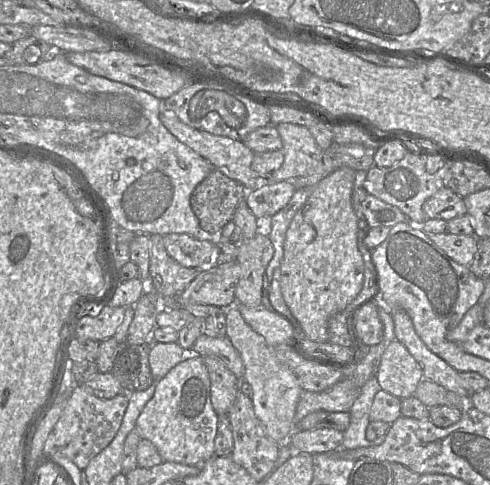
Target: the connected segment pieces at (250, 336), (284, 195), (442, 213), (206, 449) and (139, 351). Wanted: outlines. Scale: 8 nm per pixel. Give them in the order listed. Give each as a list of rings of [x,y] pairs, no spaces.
[[[237,305],[226,310],[226,335],[243,361],[243,379],[252,387],[256,417],[264,426],[268,437],[279,444],[285,443],[294,432],[294,416],[302,392],[296,376],[278,360],[265,339],[245,322]]]
[[[289,180],[257,185],[246,202],[256,218],[272,217],[289,202],[295,191],[296,186]]]
[[[444,186],[424,202],[423,211],[427,218],[449,221],[467,214],[467,207],[464,198]]]
[[[187,354],[182,362],[173,367],[161,380],[155,382],[155,385],[154,395],[140,413],[135,429],[142,439],[149,440],[156,447],[164,462],[202,465],[215,455],[214,442],[219,417],[212,406],[210,378],[203,357]]]
[[[149,338],[148,343],[130,344],[126,340],[118,344],[110,373],[119,380],[124,393],[144,391],[155,382],[149,366],[149,353],[154,343]]]

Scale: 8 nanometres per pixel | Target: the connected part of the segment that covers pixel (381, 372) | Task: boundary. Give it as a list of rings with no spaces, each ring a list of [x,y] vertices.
[[[396,339],[386,346],[376,377],[384,391],[401,400],[414,395],[418,384],[424,379],[415,358]]]

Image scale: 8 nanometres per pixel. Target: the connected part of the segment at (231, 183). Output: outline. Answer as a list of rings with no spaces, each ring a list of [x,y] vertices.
[[[215,168],[195,187],[190,205],[203,232],[218,236],[244,200],[244,188],[242,183]]]

